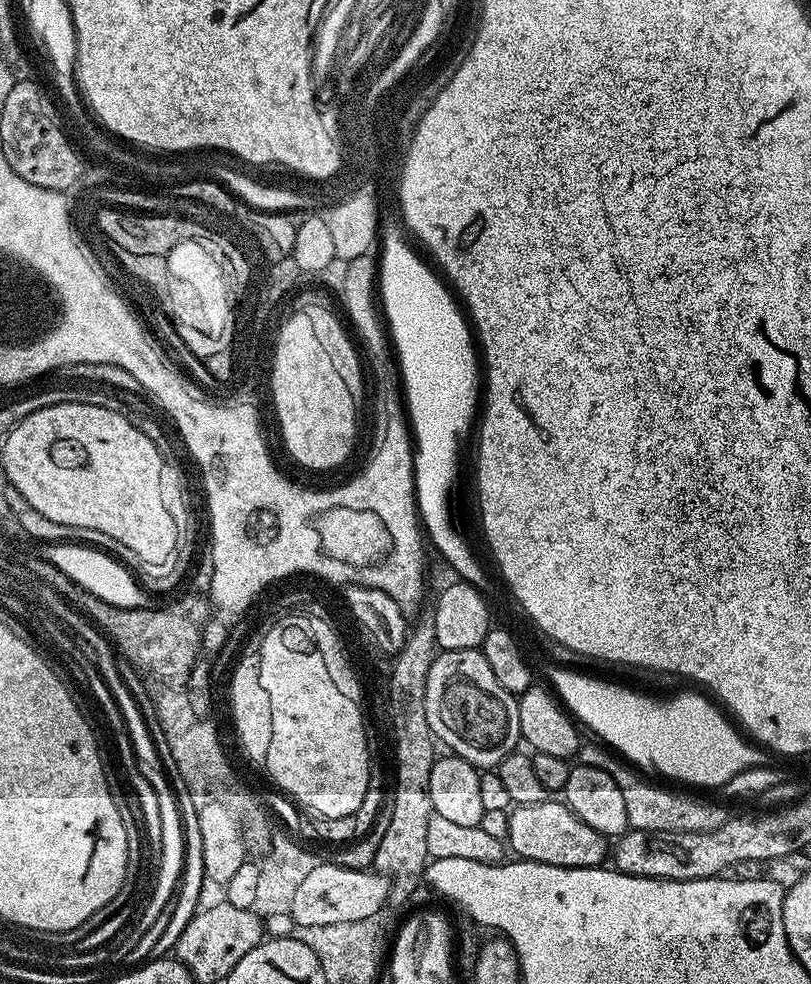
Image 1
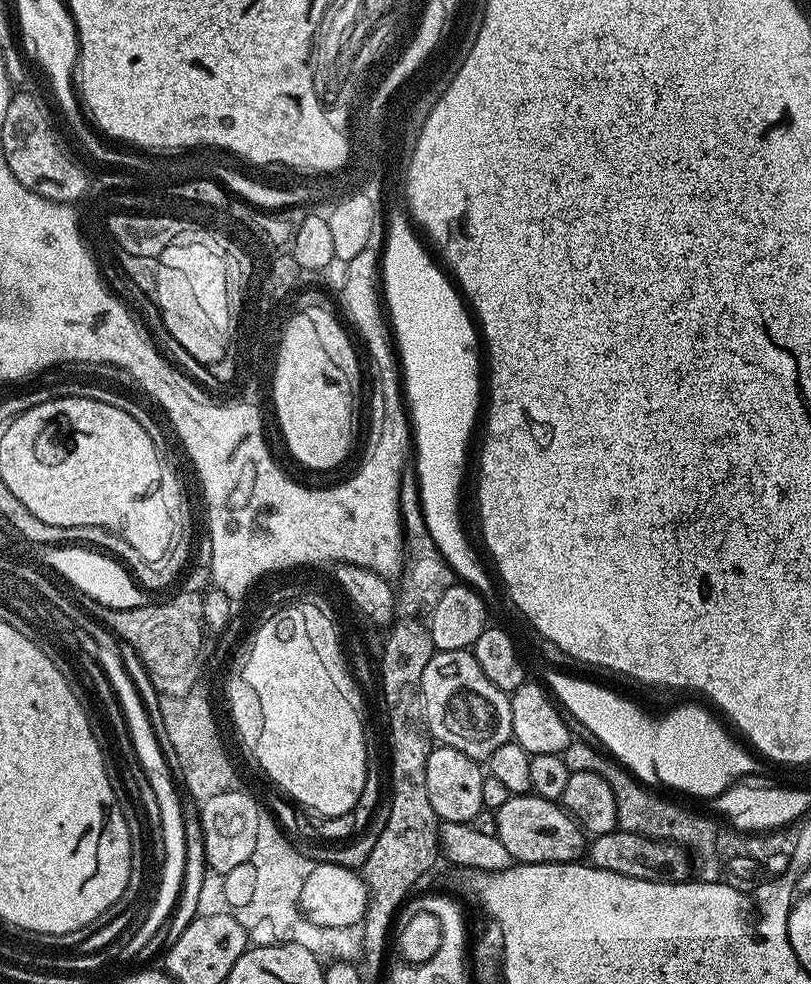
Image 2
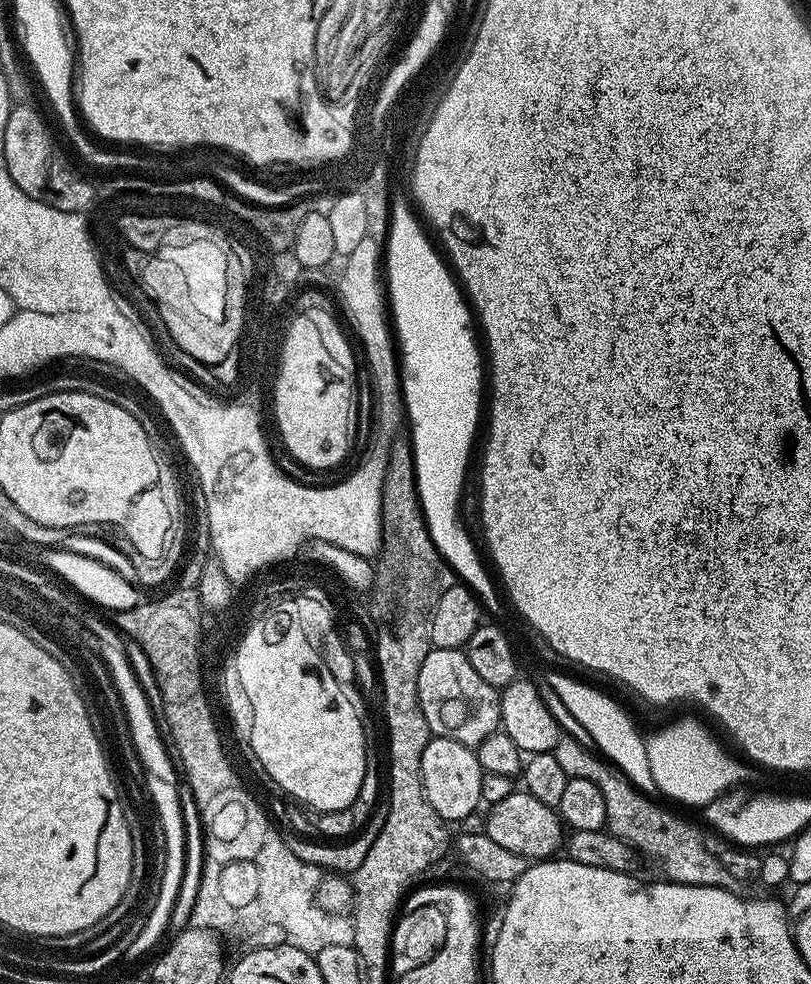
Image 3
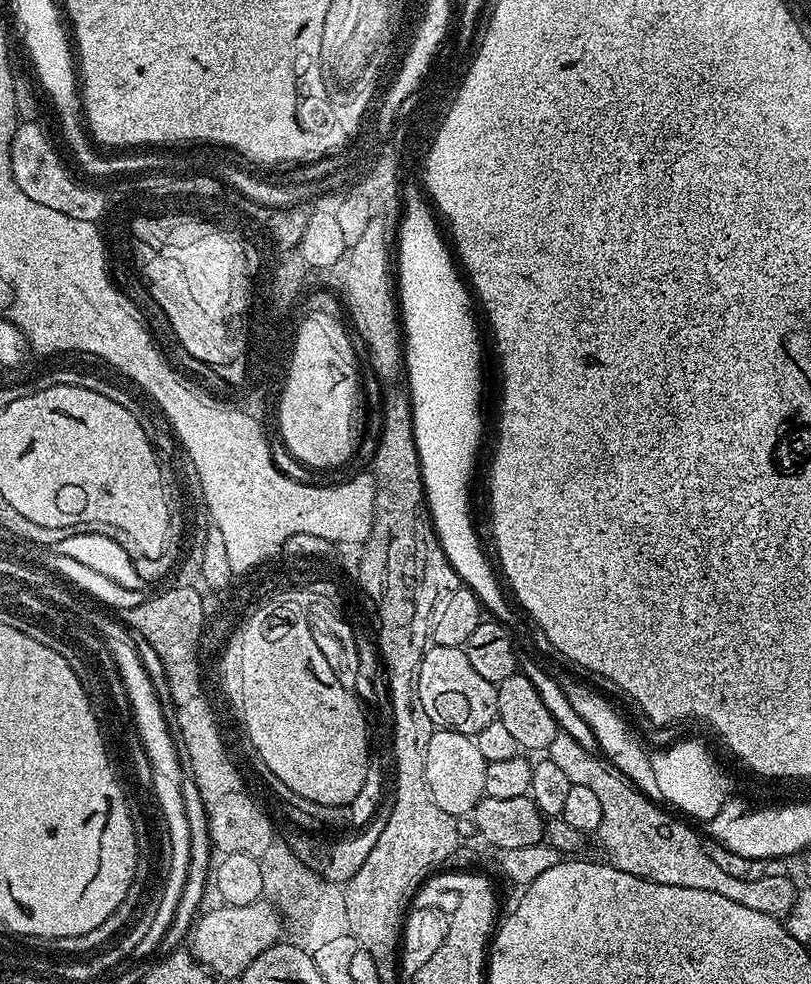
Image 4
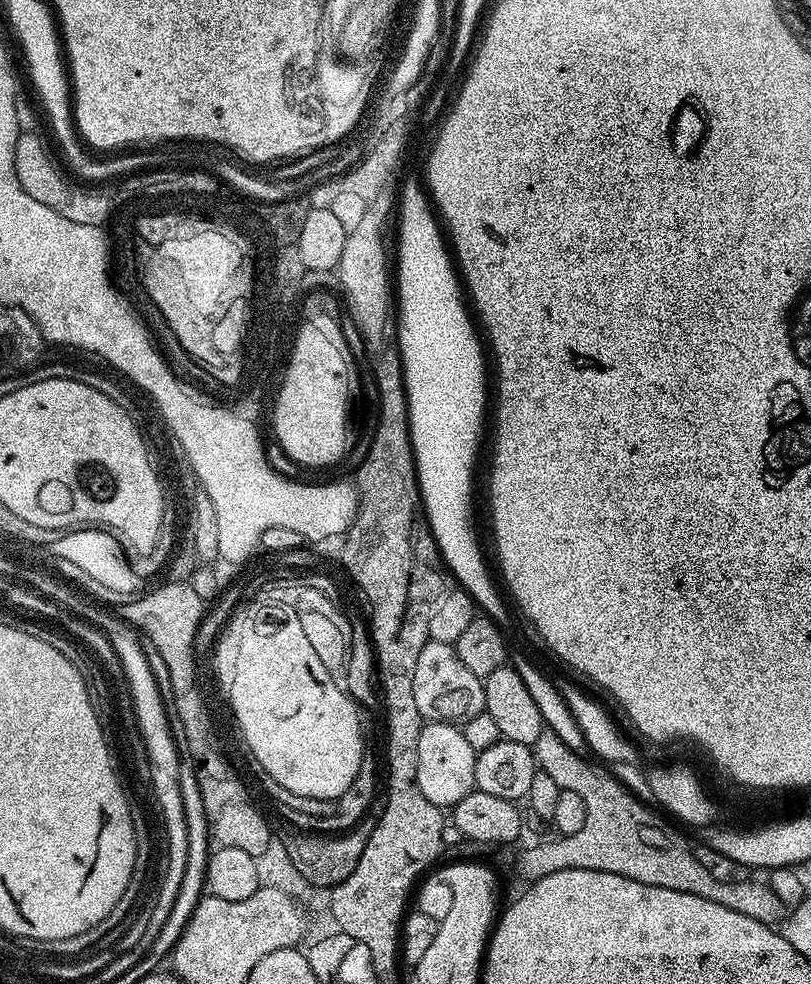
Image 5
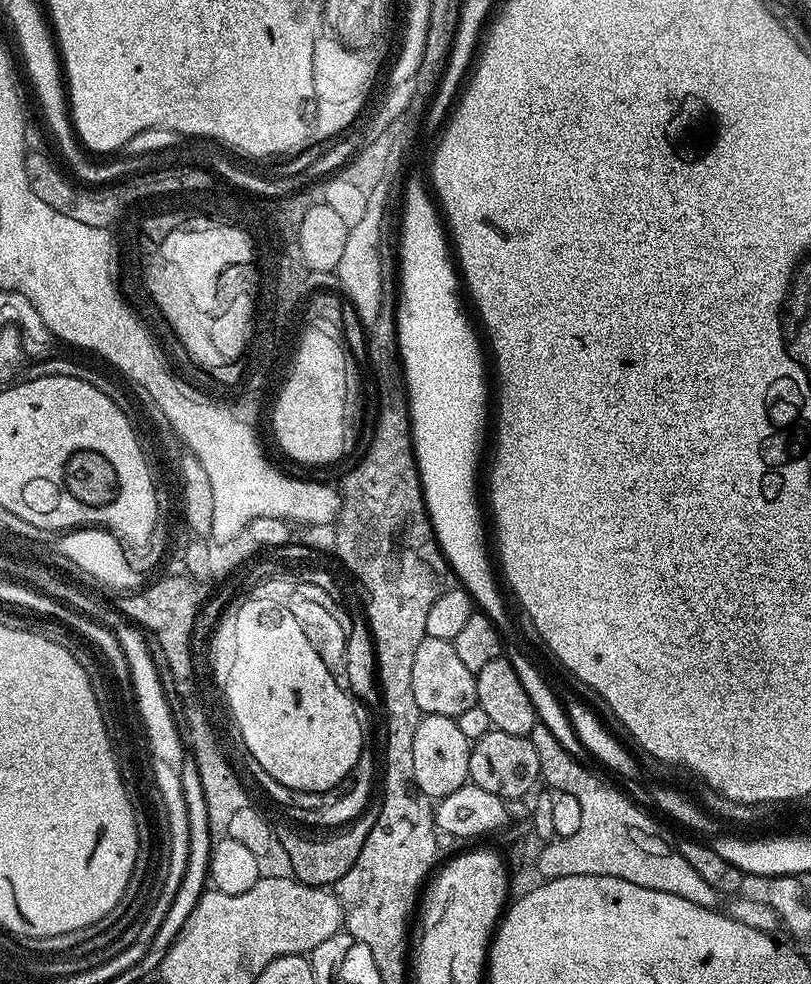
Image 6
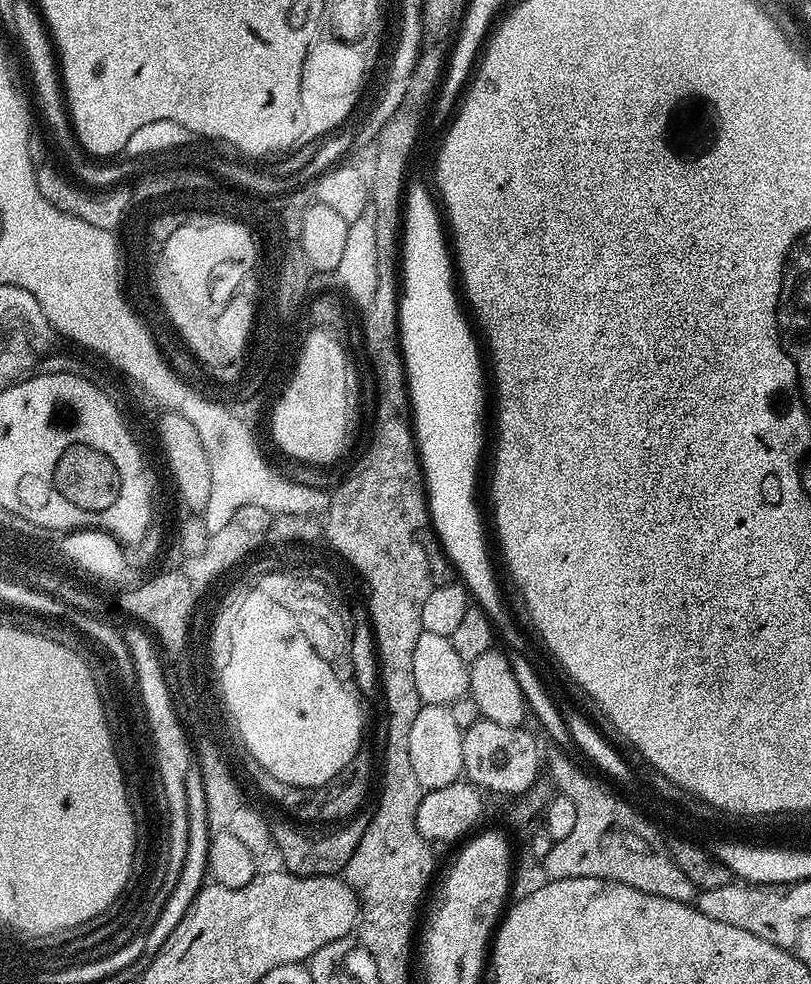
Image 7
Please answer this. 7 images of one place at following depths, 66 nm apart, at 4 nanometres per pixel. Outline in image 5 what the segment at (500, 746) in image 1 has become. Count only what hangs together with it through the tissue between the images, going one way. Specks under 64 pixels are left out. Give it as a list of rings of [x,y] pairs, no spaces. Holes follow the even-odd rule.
[[[429,640],[414,665],[414,703],[425,721],[463,726],[484,712],[484,681],[466,670],[453,645]]]

